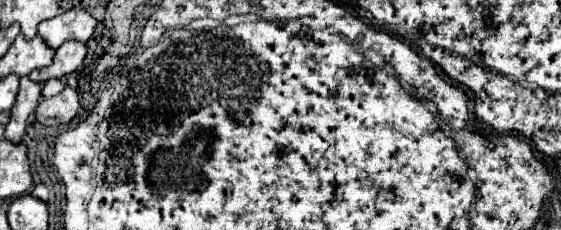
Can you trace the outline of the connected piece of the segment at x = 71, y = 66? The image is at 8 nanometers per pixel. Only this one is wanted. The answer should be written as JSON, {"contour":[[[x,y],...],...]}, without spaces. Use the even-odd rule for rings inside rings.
{"contour":[[[66,41],[60,49],[56,49],[54,63],[50,67],[36,69],[34,73],[30,73],[30,79],[38,81],[38,83],[44,83],[52,77],[64,77],[64,75],[76,71],[82,65],[84,57],[86,57],[86,45],[84,43]]]}

